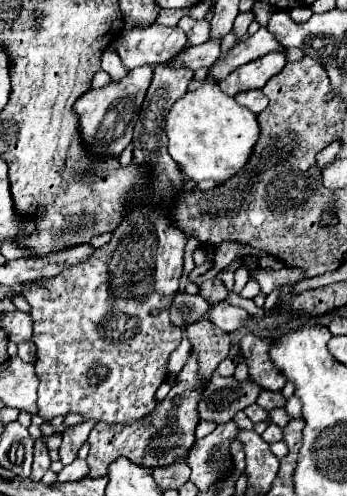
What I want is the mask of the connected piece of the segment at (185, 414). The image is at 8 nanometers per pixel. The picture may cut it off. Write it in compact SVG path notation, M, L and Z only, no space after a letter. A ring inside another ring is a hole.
M193 353L177 375L177 383L171 387L169 395L157 403L157 409L145 417L145 421L133 421L133 425L101 425L97 423L89 435L89 455L87 463L91 469L91 477L103 477L103 469L117 457L127 457L131 463L141 465L145 469L155 469L157 465L171 465L177 457L185 457L195 441L195 427L199 423L197 405L203 397L205 387L201 387L201 375L197 373L197 359Z

